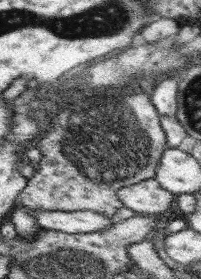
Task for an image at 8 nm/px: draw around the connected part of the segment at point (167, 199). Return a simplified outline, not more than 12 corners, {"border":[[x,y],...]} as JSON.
{"border":[[154,178],[116,195],[140,215],[161,215],[175,198]]}

